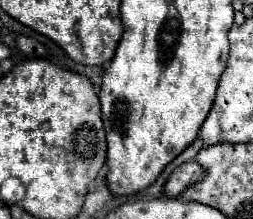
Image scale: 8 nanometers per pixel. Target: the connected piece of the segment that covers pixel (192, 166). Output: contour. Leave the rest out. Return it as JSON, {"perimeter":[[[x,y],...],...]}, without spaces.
{"perimeter":[[[188,161],[184,165],[180,165],[168,179],[166,183],[166,193],[168,197],[178,197],[186,187],[198,183],[200,179],[206,177],[206,169],[202,165],[198,165],[198,161]]]}

